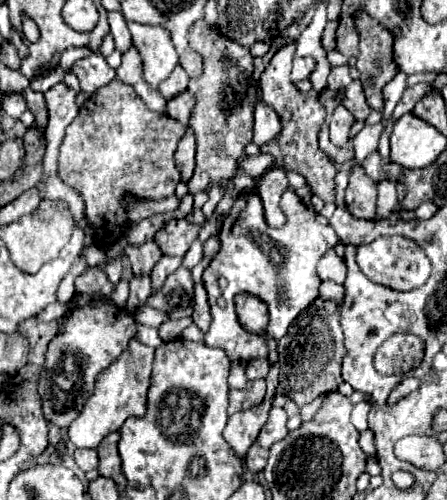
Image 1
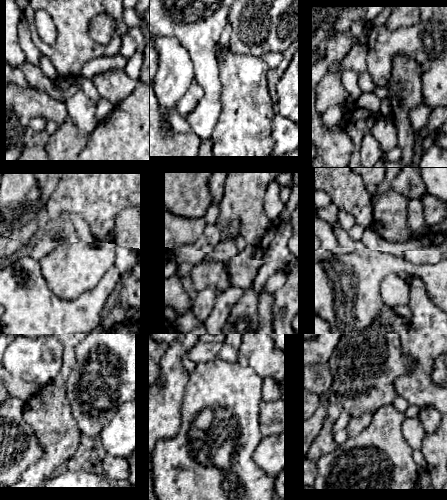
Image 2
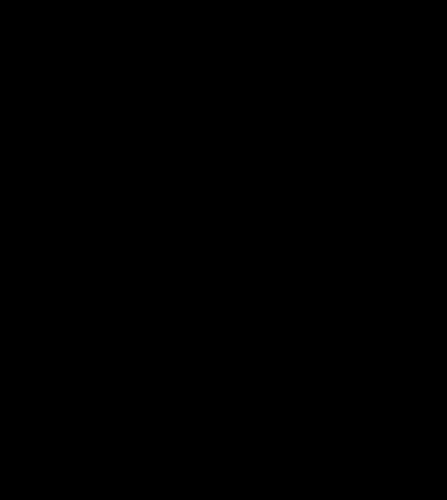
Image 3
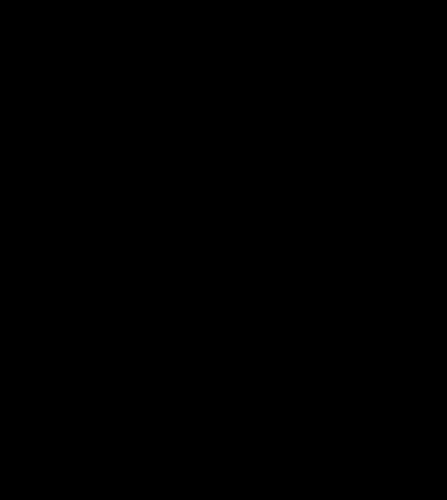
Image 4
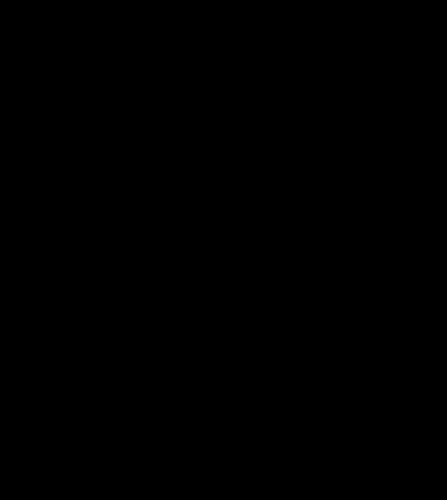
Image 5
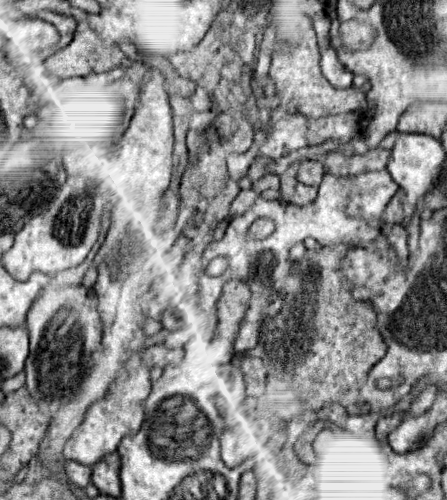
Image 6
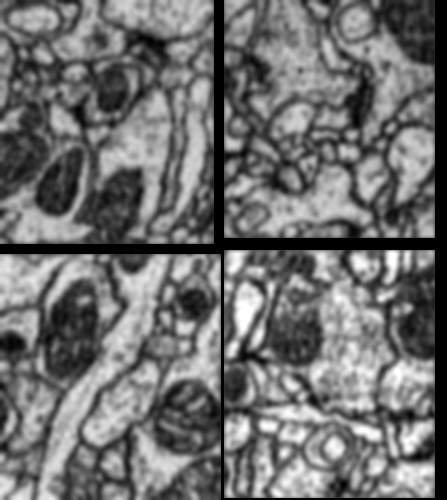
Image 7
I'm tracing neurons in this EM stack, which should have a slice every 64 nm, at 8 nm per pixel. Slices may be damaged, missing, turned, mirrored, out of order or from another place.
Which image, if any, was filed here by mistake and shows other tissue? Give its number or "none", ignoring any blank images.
none

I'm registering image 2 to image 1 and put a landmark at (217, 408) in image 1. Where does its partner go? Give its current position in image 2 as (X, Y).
(249, 430)

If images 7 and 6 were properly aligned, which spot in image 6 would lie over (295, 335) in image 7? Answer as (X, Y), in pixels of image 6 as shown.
(283, 333)

